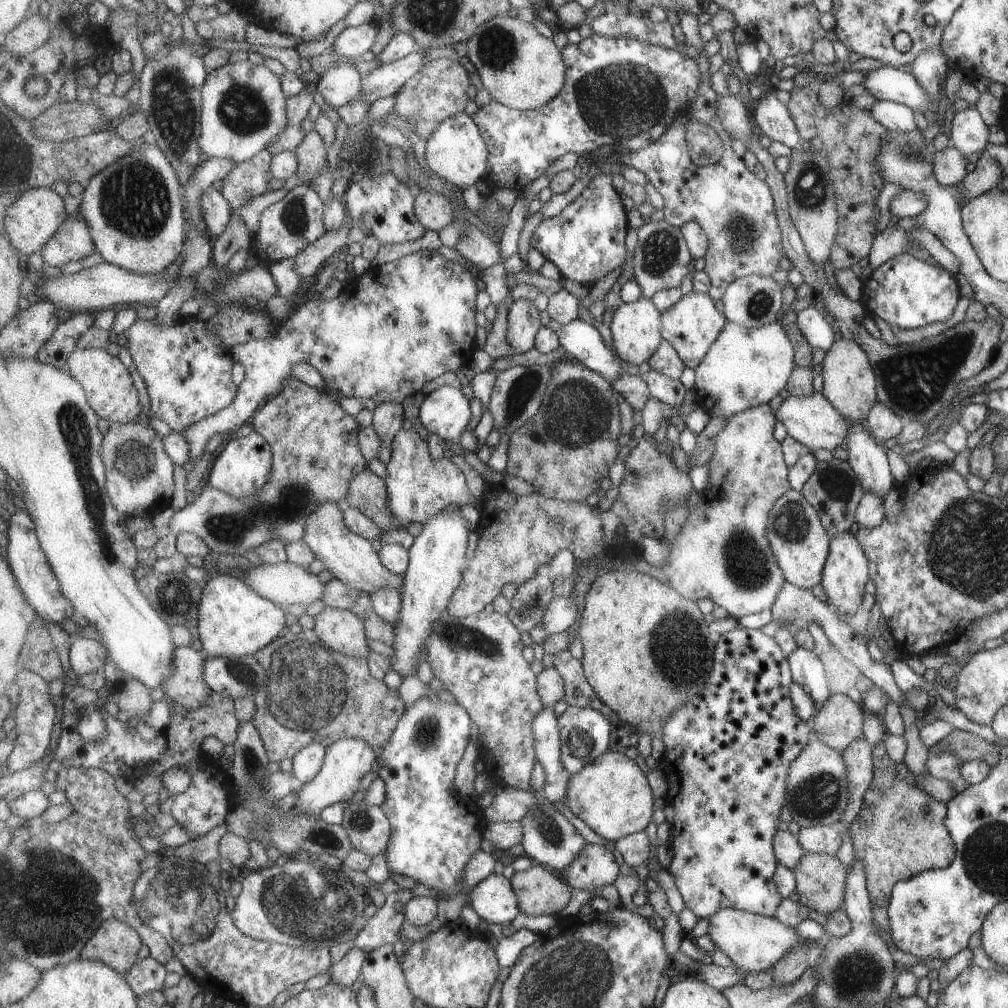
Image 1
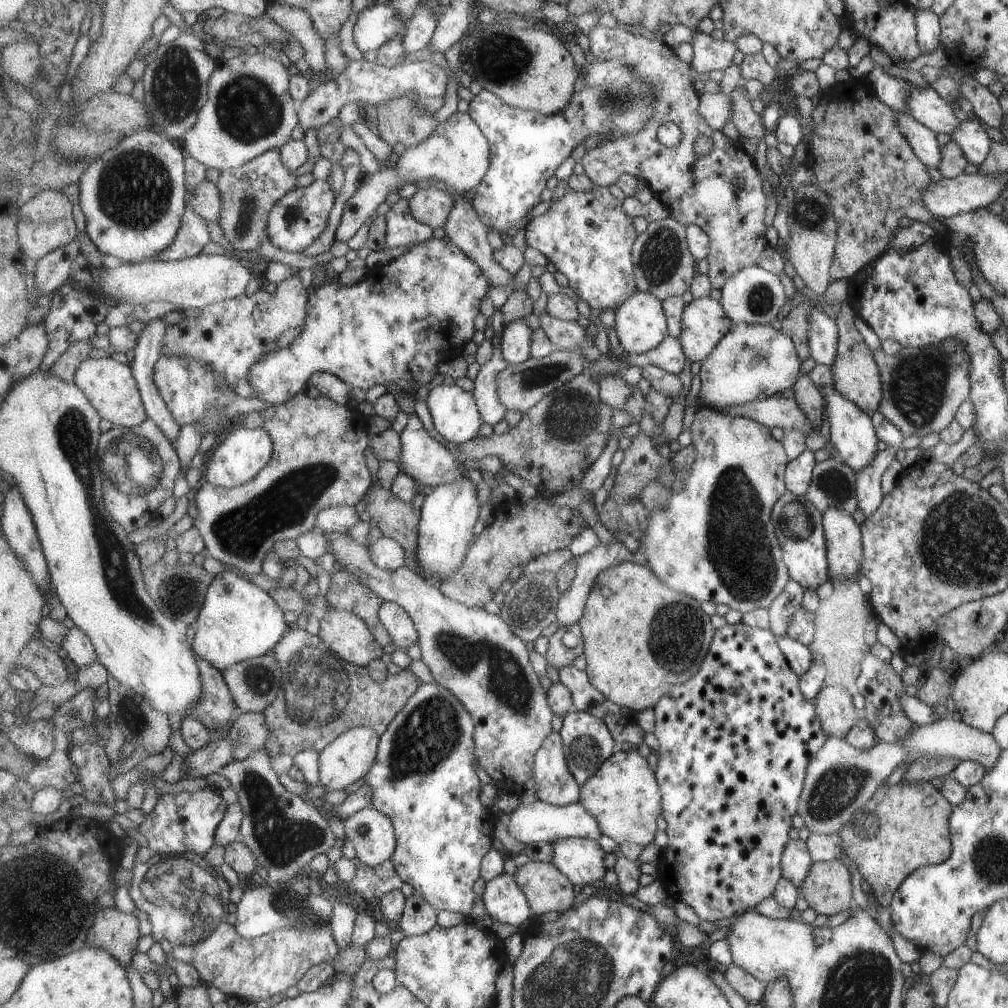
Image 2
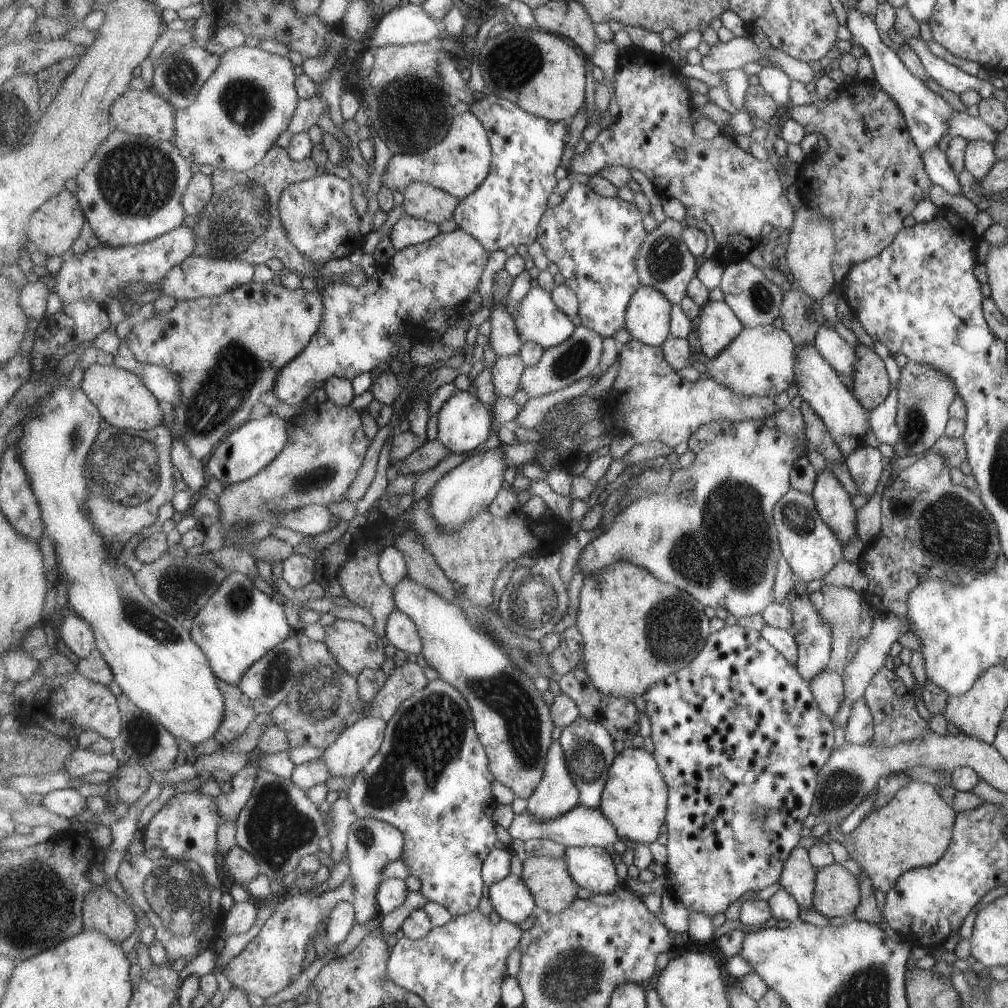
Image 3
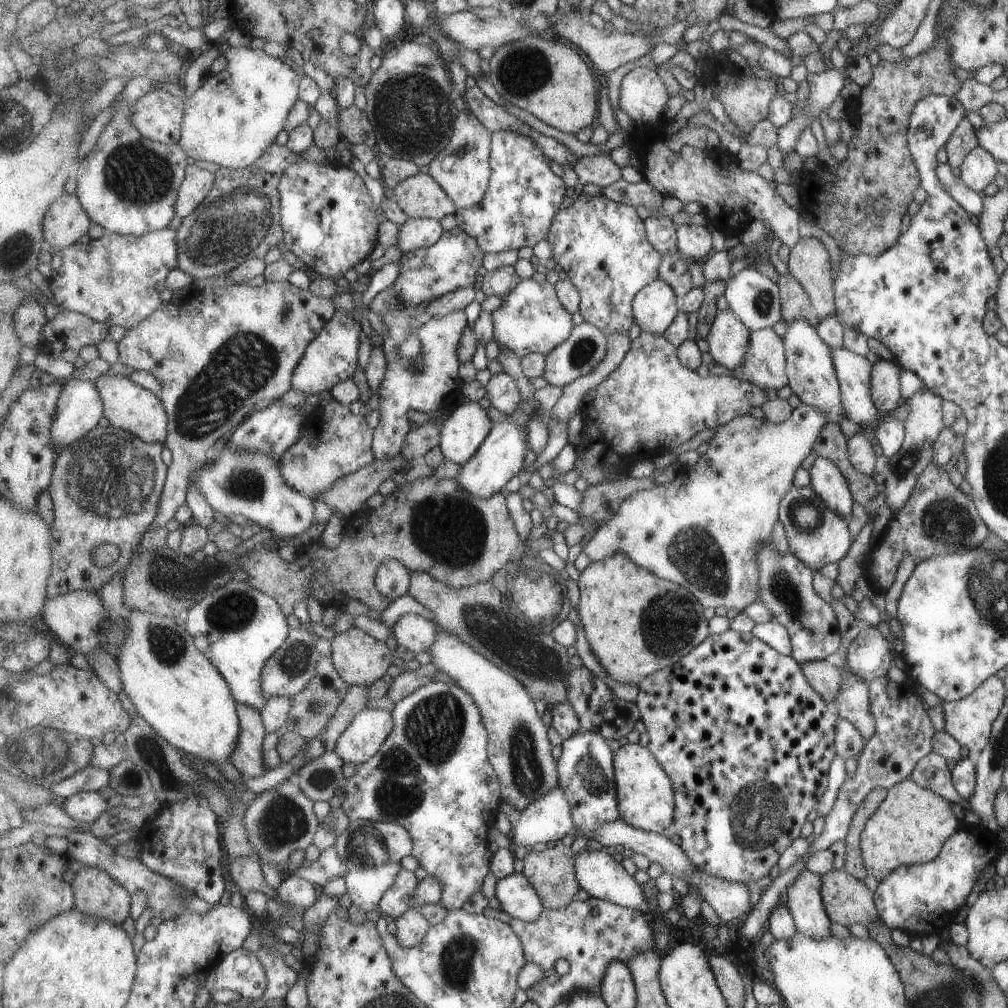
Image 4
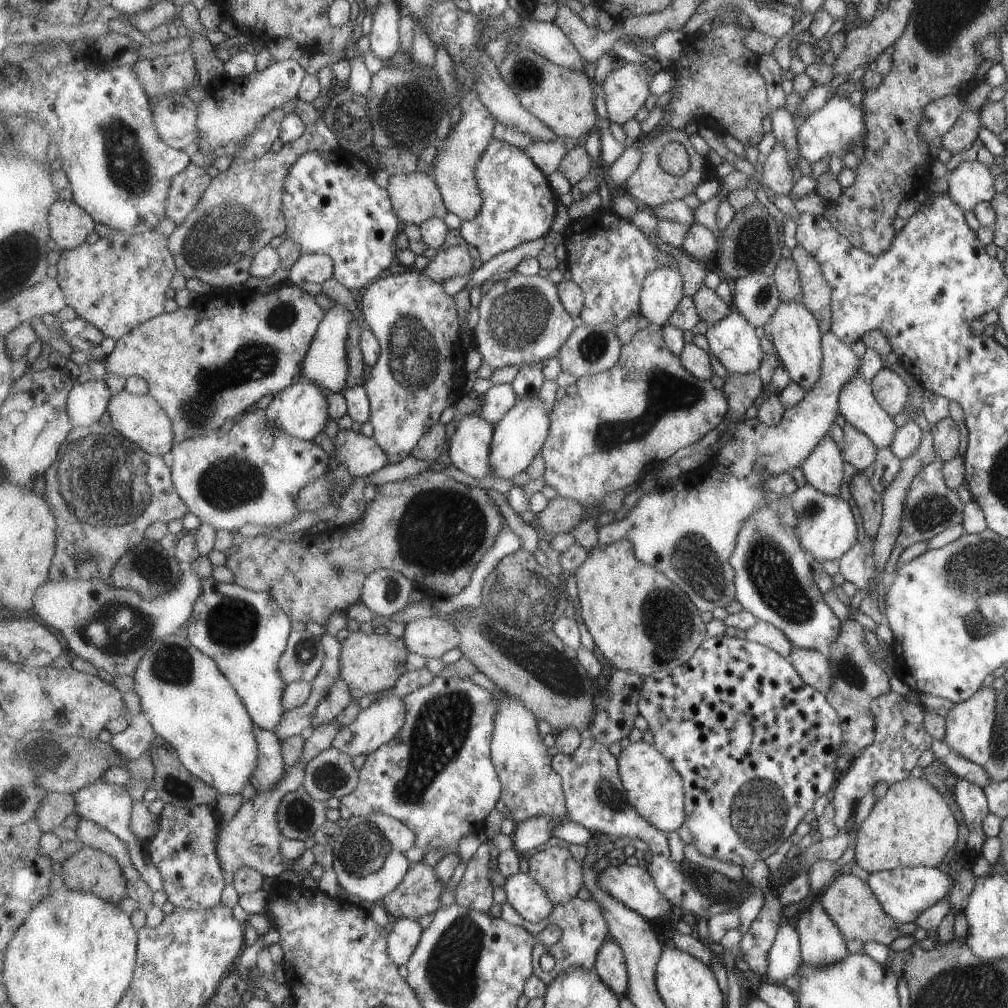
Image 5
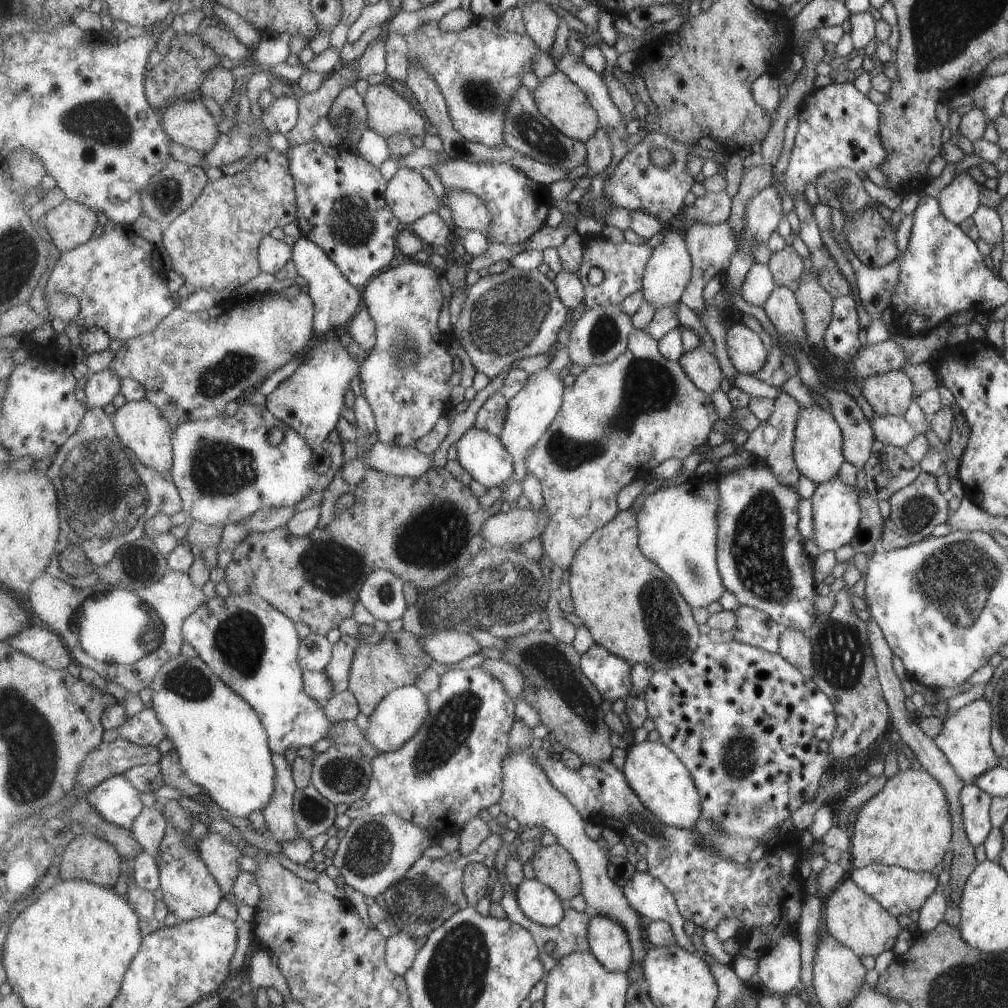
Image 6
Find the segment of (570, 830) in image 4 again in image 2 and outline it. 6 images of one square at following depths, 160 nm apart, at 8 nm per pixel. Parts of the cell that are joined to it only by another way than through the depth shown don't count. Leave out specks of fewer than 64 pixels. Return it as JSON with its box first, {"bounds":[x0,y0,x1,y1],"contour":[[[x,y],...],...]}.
{"bounds":[534,730,582,806],"contour":[[[555,730],[537,751],[534,780],[538,800],[561,806],[580,800],[582,786],[569,768],[564,738]]]}

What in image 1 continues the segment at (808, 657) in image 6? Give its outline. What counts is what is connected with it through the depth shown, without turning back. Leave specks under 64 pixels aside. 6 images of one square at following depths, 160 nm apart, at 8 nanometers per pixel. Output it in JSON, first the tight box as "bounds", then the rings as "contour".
{"bounds":[813,695,864,753],"contour":[[[829,695],[821,708],[813,714],[813,737],[824,745],[842,753],[852,740],[862,736],[862,718],[864,717],[863,706],[856,703],[845,695]]]}

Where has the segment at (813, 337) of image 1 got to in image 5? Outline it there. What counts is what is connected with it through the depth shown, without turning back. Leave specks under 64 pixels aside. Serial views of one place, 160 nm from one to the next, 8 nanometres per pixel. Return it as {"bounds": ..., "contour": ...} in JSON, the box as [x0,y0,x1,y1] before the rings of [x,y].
{"bounds":[837,348,897,449],"contour":[[[866,348],[860,357],[859,366],[856,368],[854,374],[849,377],[849,380],[846,380],[842,384],[837,398],[839,415],[847,423],[852,424],[867,436],[877,449],[889,446],[897,428],[893,423],[892,417],[887,414],[887,411],[882,409],[882,406],[875,400],[870,390],[872,378],[882,368],[881,361],[882,359],[879,358],[879,354],[872,349]]]}

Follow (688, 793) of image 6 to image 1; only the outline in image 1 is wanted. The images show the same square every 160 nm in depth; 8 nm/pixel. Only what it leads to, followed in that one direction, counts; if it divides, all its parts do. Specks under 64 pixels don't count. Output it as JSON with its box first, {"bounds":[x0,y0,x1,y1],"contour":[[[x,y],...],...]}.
{"bounds":[564,749,655,842],"contour":[[[611,749],[602,752],[593,762],[586,764],[576,775],[572,775],[564,800],[564,804],[569,806],[573,814],[596,834],[615,842],[624,836],[645,830],[649,826],[649,822],[653,820],[653,802],[655,802],[653,788],[649,788],[649,782],[639,766],[623,755],[623,752]]]}

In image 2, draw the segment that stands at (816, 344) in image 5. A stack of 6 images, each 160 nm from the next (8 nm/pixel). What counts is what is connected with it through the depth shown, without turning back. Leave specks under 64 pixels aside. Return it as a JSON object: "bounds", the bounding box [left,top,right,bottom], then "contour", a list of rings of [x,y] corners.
{"bounds":[825,390,877,472],"contour":[[[835,390],[830,396],[825,396],[827,402],[827,416],[829,423],[829,441],[837,452],[837,458],[843,461],[853,472],[859,472],[868,467],[875,458],[877,452],[877,439],[875,438],[875,426],[871,426],[869,416],[863,414],[856,404],[842,397]]]}

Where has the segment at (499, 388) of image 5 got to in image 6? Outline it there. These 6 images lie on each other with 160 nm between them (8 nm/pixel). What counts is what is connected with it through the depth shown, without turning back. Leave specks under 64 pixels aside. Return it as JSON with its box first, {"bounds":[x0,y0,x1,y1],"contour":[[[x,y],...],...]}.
{"bounds":[473,390,510,437],"contour":[[[500,390],[496,391],[479,409],[473,426],[488,430],[492,435],[500,437],[507,420],[509,403],[510,400]]]}

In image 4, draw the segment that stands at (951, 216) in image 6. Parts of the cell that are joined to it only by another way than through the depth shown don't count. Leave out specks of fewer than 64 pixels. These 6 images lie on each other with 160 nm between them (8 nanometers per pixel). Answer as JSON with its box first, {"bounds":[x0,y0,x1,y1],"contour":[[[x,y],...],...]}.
{"bounds":[959,145,997,193],"contour":[[[978,145],[964,157],[959,169],[960,180],[975,193],[981,193],[997,172],[994,159]]]}

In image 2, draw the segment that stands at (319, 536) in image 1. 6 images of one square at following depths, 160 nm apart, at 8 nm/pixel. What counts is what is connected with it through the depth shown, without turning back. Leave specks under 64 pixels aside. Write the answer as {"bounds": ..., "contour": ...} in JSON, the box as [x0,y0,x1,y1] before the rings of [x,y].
{"bounds":[324,531,556,784],"contour":[[[325,531],[324,535],[330,539],[329,553],[336,558],[336,568],[347,569],[355,578],[360,579],[361,584],[373,589],[384,601],[396,602],[408,610],[420,634],[421,659],[430,669],[433,680],[454,692],[476,721],[476,758],[481,768],[492,778],[496,778],[499,764],[499,772],[503,774],[503,778],[515,780],[517,784],[534,778],[537,751],[543,746],[544,740],[553,734],[552,724],[556,714],[549,704],[548,693],[541,686],[539,674],[531,664],[527,643],[513,632],[501,615],[451,600],[439,587],[407,565],[394,571],[379,568],[373,562],[370,546],[364,539],[351,538],[345,533],[333,531]]]}

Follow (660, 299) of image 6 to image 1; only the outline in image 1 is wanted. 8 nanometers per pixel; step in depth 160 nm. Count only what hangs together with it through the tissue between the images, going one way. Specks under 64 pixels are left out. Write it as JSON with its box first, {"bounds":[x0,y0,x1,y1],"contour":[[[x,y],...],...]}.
{"bounds":[609,296,664,369],"contour":[[[640,296],[635,302],[622,303],[614,312],[609,325],[613,345],[619,357],[635,369],[638,364],[647,362],[664,342],[662,335],[662,312],[652,299]]]}

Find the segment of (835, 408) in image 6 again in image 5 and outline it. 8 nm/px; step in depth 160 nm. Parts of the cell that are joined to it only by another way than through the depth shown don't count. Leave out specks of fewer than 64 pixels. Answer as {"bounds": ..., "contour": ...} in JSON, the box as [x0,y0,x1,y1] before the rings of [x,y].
{"bounds":[842,422,876,472],"contour":[[[845,422],[842,429],[842,452],[845,462],[848,462],[858,472],[872,464],[876,447],[859,429]]]}

